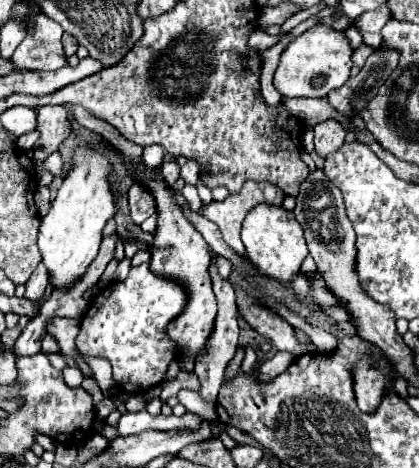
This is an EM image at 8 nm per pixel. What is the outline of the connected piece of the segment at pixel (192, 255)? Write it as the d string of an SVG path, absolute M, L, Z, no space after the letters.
M158 171L156 181L148 181L146 175L136 175L138 181L142 181L154 195L156 199L156 209L158 209L158 227L154 235L154 245L150 249L152 261L150 269L158 277L170 277L178 281L184 291L186 291L186 307L184 311L174 317L166 333L168 337L176 343L176 347L182 351L182 355L192 355L198 357L206 345L206 341L212 337L214 331L214 321L216 321L216 295L212 291L212 277L210 277L210 265L212 265L212 251L208 243L202 239L202 235L194 229L194 225L182 215L180 207L174 203L170 193L166 191L164 183L160 181L162 175Z

